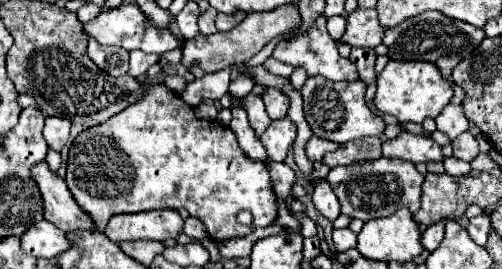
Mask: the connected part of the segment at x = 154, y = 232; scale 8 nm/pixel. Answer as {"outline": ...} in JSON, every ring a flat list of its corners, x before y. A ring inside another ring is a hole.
{"outline":[[148,210,138,214,118,214,112,216,104,234,112,242,124,240,170,240,178,238,184,220,176,210]]}

